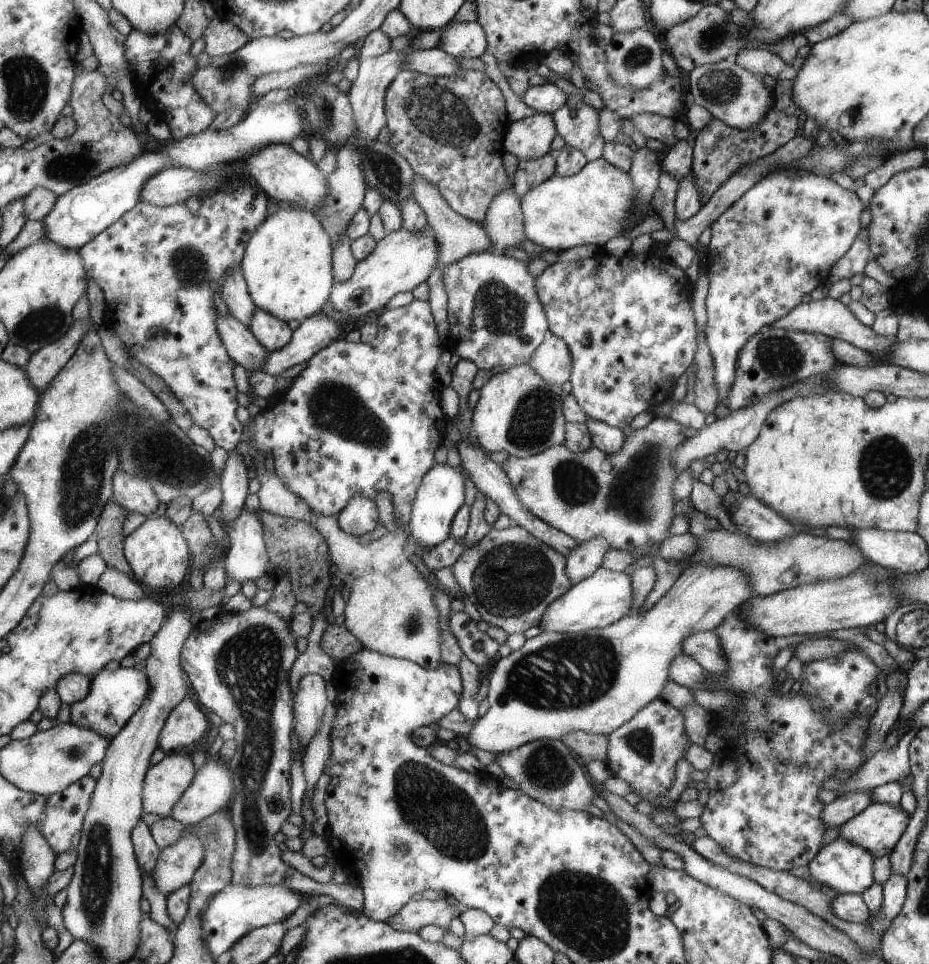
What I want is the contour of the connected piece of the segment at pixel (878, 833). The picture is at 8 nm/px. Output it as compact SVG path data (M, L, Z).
M871 802L856 816L839 827L838 838L865 848L871 856L890 854L897 838L908 827L909 815L897 806L885 802Z

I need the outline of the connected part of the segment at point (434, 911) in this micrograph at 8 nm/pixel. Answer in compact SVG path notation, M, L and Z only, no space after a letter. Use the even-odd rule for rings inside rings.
M448 896L443 900L411 900L389 922L396 930L417 932L428 925L439 926L449 931L451 920L462 911L461 904L451 905Z

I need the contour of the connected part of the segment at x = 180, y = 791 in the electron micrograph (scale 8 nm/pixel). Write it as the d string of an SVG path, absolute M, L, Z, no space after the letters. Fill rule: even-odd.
M190 753L170 754L156 765L149 767L144 780L144 812L157 814L163 818L168 817L196 780L197 772Z

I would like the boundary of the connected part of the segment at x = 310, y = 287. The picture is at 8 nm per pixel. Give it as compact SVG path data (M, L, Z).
M275 207L257 228L242 261L255 305L285 322L303 322L317 315L329 300L333 277L333 240L314 212Z

